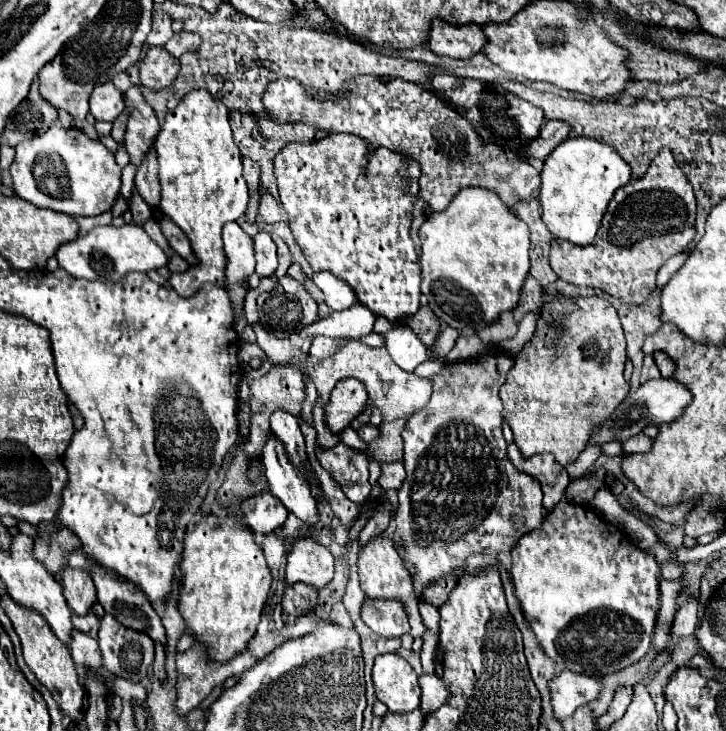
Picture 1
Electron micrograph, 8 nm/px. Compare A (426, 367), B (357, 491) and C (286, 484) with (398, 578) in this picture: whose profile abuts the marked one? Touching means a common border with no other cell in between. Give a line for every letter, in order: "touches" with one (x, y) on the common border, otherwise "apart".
A: apart
B: apart
C: apart

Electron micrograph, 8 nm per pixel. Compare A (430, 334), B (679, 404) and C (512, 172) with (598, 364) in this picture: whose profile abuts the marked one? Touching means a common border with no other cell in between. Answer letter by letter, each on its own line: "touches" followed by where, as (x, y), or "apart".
A: apart
B: touches (607, 418)
C: apart

